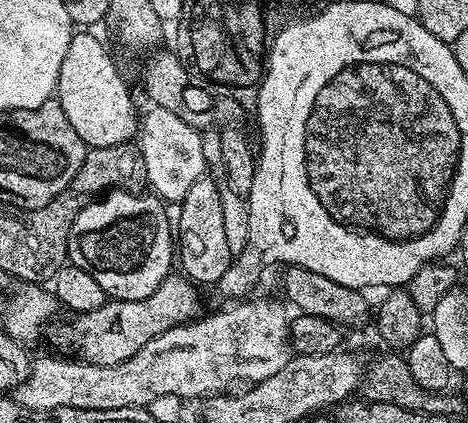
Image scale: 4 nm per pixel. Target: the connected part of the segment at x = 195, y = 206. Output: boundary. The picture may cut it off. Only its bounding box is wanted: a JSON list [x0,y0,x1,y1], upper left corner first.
[175,178,235,284]

